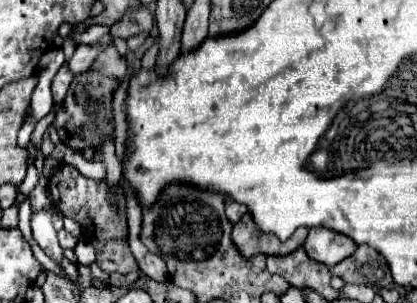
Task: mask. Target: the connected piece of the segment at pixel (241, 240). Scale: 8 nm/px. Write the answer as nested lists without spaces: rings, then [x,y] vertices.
[[[242,217],[232,229],[232,241],[244,259],[252,259],[260,253],[280,255],[280,257],[290,255],[292,251],[302,247],[306,235],[308,235],[308,229],[300,227],[300,231],[296,231],[290,239],[278,241],[274,235],[264,235],[256,231],[254,223],[248,217]]]

